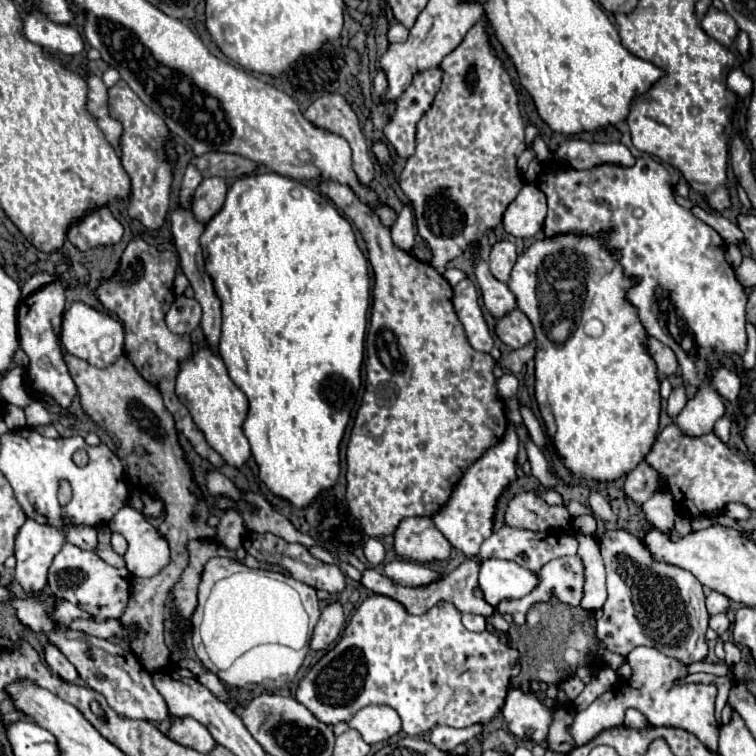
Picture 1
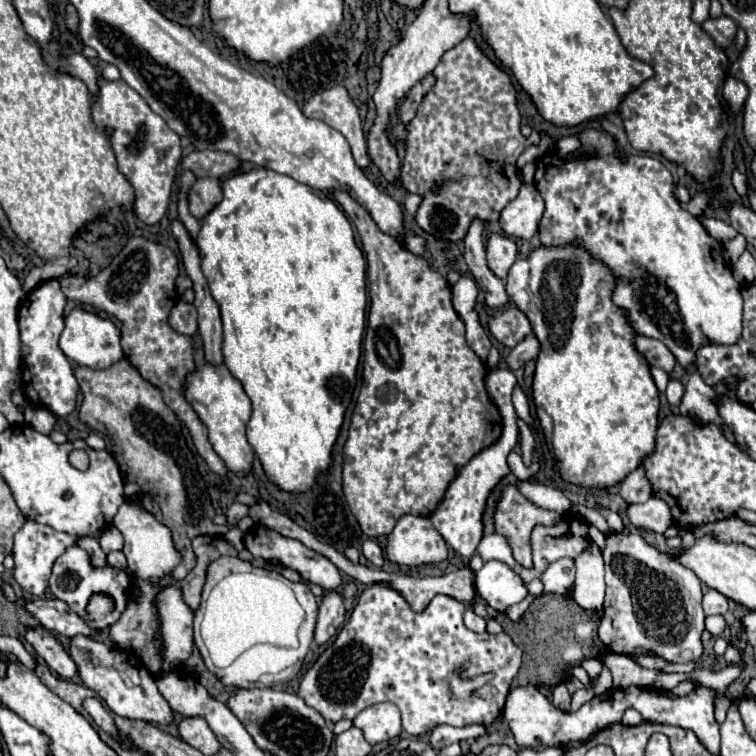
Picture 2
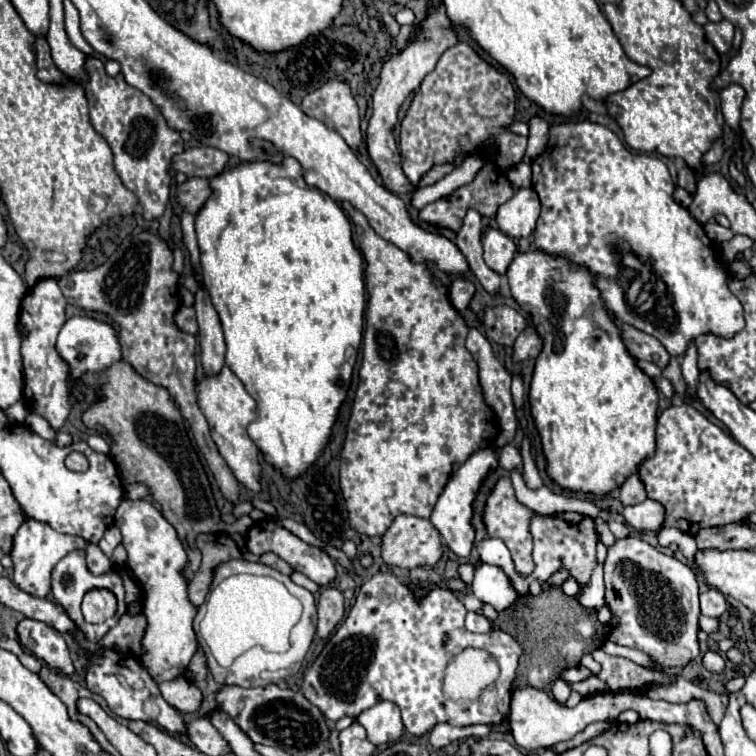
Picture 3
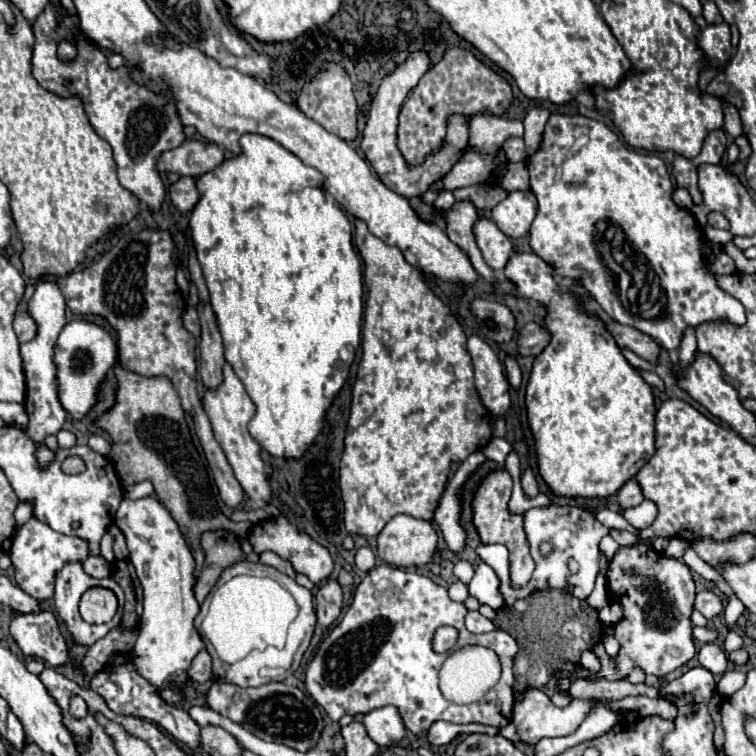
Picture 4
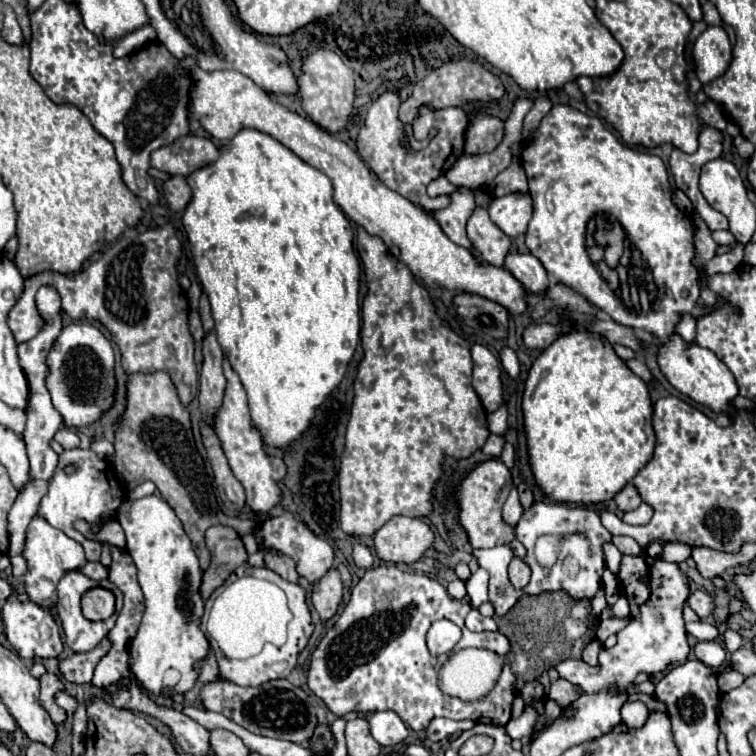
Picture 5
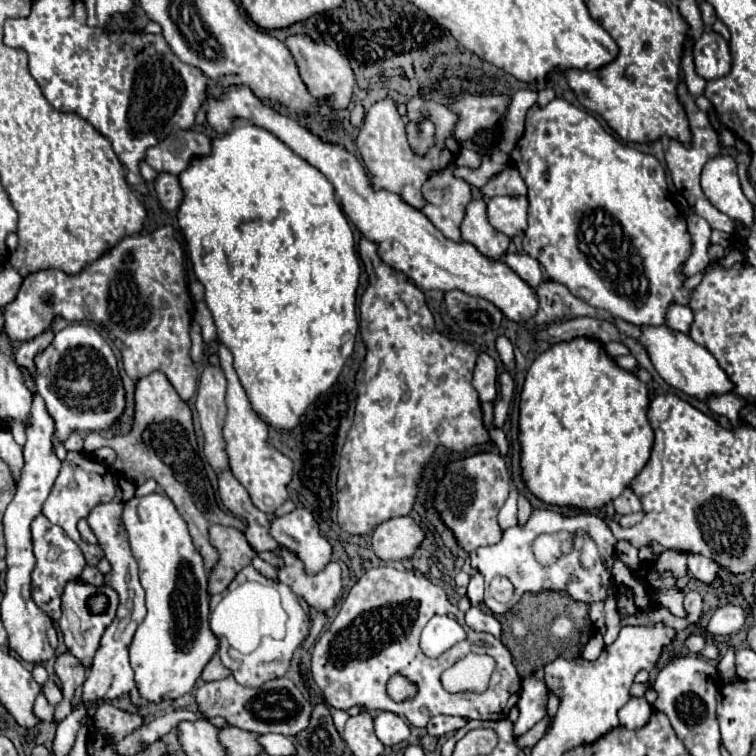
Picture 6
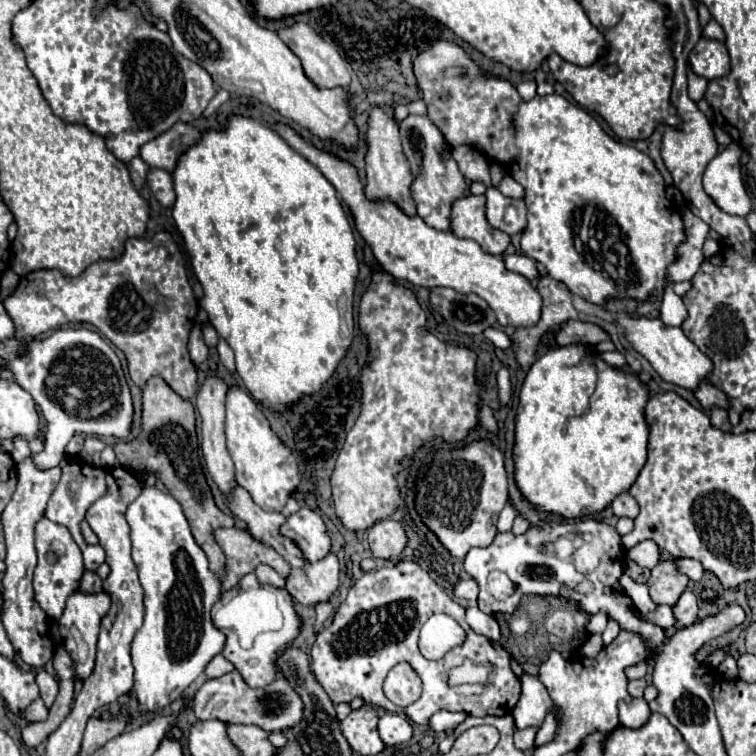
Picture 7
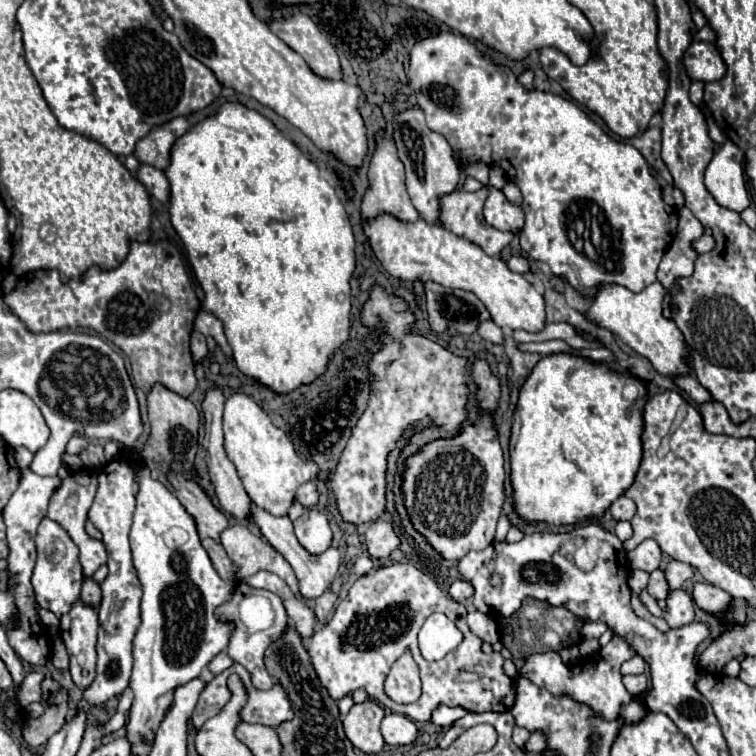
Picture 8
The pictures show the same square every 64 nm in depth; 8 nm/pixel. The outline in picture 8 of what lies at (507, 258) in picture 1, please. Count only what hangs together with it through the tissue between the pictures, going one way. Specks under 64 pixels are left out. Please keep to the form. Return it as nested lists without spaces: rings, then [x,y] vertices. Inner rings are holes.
[[[482,186],[476,192],[466,192],[462,188],[456,188],[450,194],[442,194],[440,196],[440,224],[442,224],[442,228],[446,228],[448,232],[452,232],[454,236],[466,238],[472,244],[480,246],[488,256],[498,256],[502,252],[502,248],[512,242],[514,234],[512,232],[496,230],[496,228],[492,228],[492,226],[486,224],[486,220],[482,216],[482,204],[484,204],[486,196],[488,196],[488,186]]]

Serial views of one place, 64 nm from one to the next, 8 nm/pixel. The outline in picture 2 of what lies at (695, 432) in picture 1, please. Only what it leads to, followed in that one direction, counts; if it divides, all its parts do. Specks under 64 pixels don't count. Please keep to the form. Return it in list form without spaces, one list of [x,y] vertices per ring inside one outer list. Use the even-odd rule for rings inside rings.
[[[694,366],[686,368],[686,376],[688,380],[684,386],[684,396],[678,406],[678,412],[692,412],[692,416],[696,416],[700,424],[714,422],[718,418],[718,408],[714,404],[716,398],[714,388],[704,384],[704,380],[700,378]]]

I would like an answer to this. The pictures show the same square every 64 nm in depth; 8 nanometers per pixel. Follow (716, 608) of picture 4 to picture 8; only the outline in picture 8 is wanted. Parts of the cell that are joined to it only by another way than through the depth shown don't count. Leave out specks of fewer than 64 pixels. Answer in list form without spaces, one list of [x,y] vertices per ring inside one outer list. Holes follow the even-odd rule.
[[[674,590],[670,592],[670,596],[666,598],[666,608],[660,610],[656,600],[648,594],[642,596],[644,600],[644,606],[654,614],[654,616],[660,616],[664,618],[670,628],[682,628],[686,624],[690,624],[694,620],[694,604],[692,604],[692,596],[684,590]]]

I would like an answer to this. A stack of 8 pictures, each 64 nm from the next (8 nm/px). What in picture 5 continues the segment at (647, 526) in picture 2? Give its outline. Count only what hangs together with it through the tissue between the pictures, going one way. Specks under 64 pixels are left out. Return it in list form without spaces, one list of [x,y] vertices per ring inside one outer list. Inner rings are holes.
[[[642,504],[640,508],[636,508],[632,512],[626,512],[622,516],[622,520],[626,524],[646,524],[650,518],[652,518],[652,508],[648,508],[648,504]]]

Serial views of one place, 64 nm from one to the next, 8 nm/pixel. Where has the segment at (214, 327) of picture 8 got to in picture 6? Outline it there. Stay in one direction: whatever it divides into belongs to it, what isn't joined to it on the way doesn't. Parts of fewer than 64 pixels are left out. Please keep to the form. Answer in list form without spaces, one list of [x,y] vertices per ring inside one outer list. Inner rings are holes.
[[[220,344],[218,346],[220,366],[228,380],[228,392],[226,392],[226,420],[224,420],[224,440],[226,440],[226,452],[230,456],[230,468],[234,478],[248,490],[252,502],[256,508],[260,508],[266,514],[274,514],[286,500],[288,500],[288,484],[292,482],[294,464],[288,456],[284,456],[280,450],[270,446],[268,442],[268,424],[254,412],[246,390],[242,388],[234,368],[232,368],[232,352]]]

